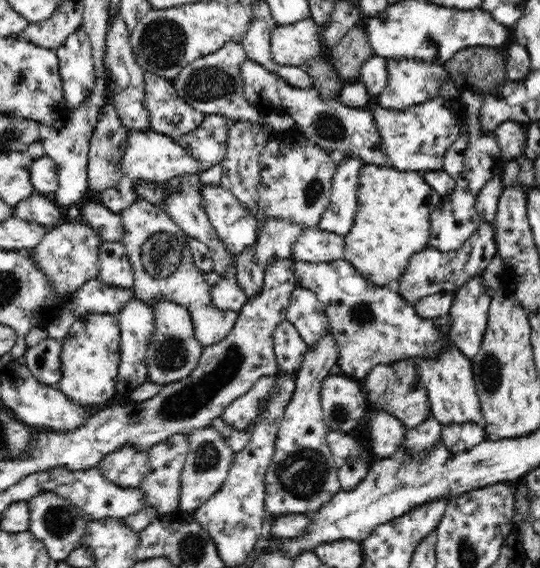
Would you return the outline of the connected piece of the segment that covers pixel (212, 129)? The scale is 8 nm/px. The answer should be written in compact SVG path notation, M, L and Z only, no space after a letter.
M205 115L200 126L177 138L178 144L188 149L204 168L210 168L224 158L230 123L220 115Z

